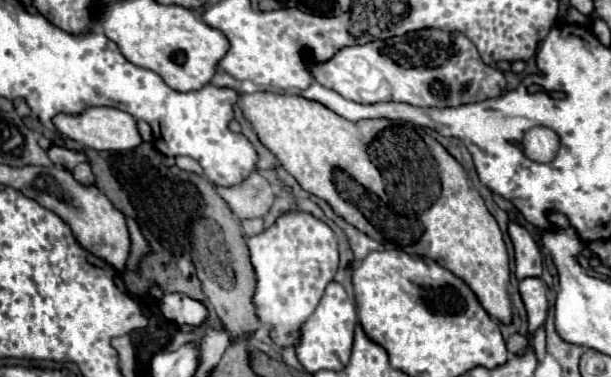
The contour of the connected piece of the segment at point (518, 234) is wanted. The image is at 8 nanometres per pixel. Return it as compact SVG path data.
M510 222L508 234L516 250L516 278L542 276L542 254L534 236L518 222Z

